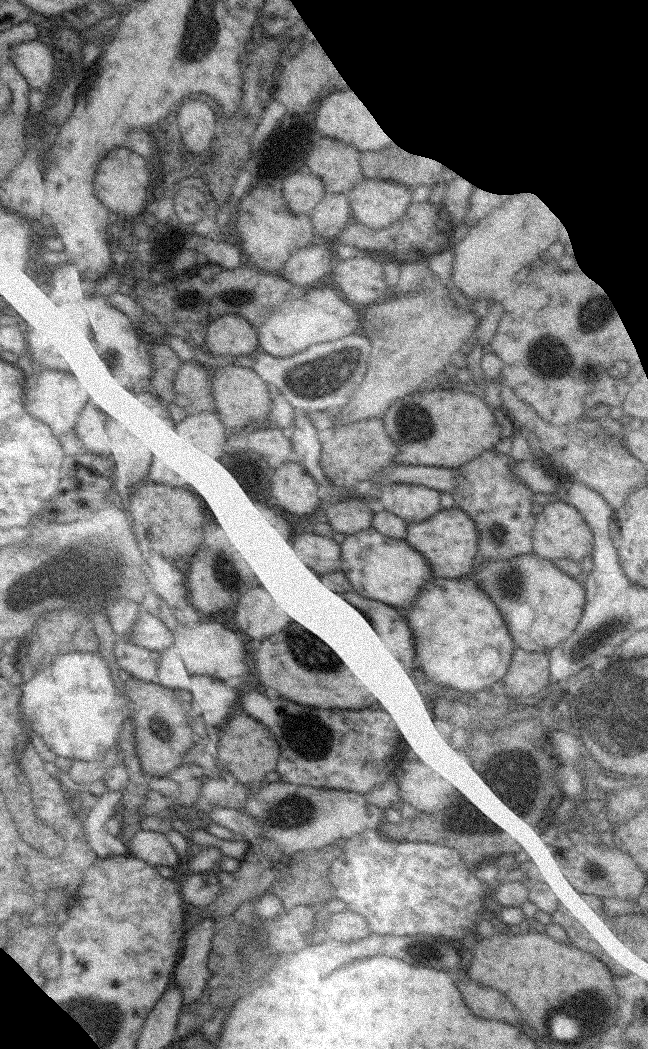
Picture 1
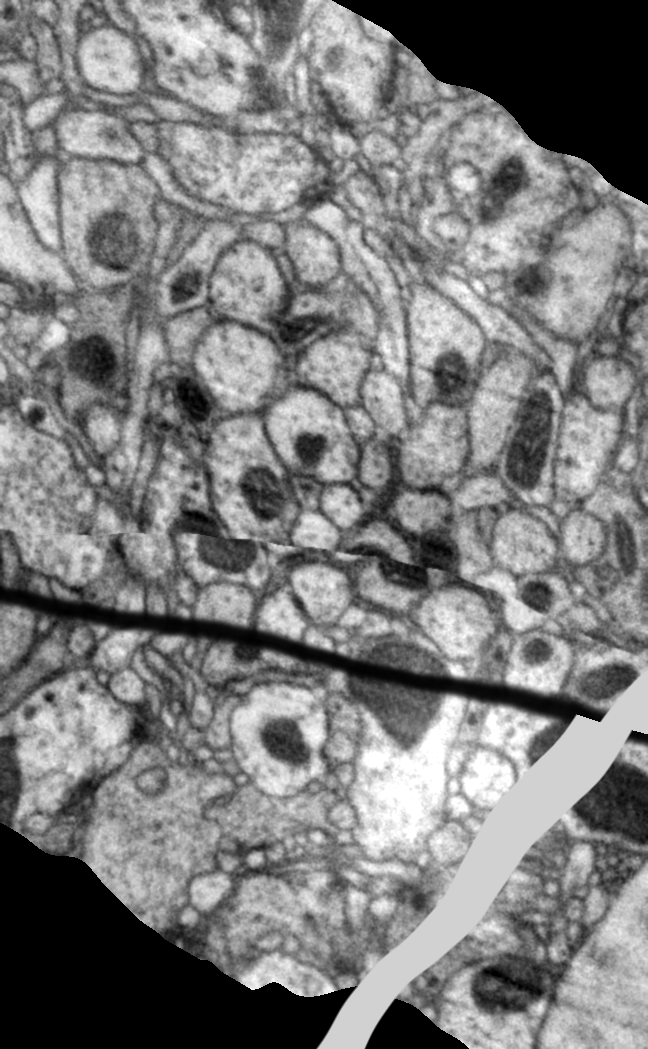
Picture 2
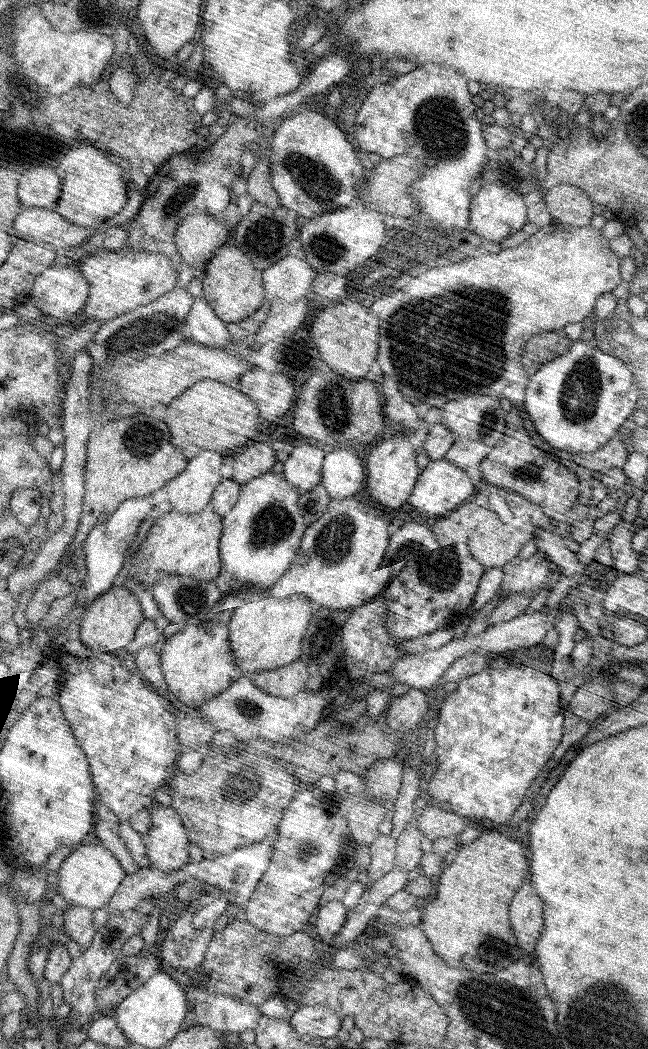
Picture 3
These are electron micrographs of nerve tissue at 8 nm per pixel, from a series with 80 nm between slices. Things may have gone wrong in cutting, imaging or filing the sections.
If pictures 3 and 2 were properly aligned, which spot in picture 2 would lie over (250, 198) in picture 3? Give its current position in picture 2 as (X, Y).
(587, 609)

